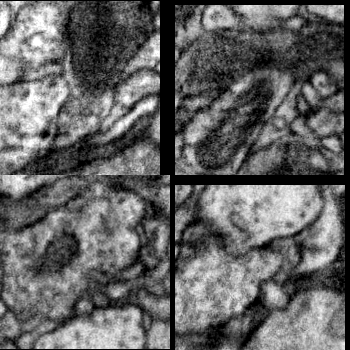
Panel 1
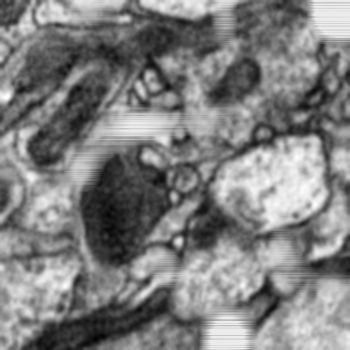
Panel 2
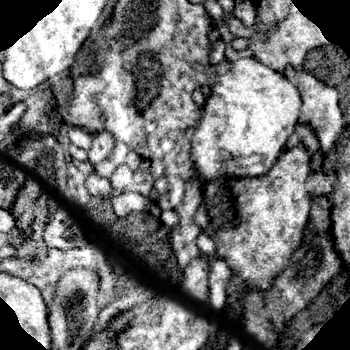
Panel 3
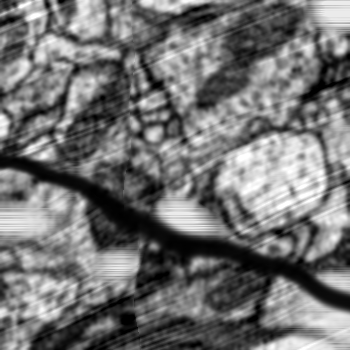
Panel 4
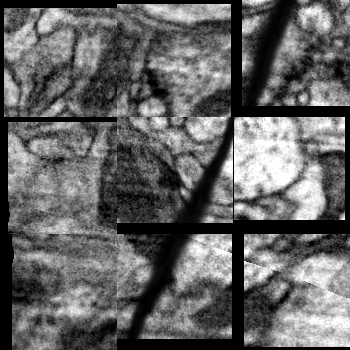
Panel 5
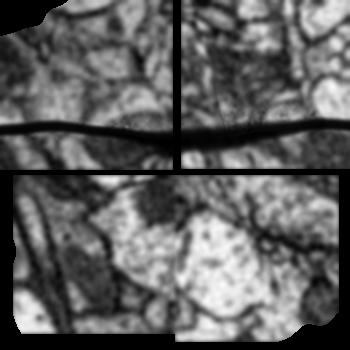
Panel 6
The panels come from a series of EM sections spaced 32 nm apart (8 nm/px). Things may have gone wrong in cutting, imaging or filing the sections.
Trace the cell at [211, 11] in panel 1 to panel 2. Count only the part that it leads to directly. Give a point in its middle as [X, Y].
[49, 12]

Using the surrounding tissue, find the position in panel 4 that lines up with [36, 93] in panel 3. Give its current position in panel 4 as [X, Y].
[140, 15]

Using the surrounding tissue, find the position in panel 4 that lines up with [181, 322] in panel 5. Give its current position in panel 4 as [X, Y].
[193, 302]

